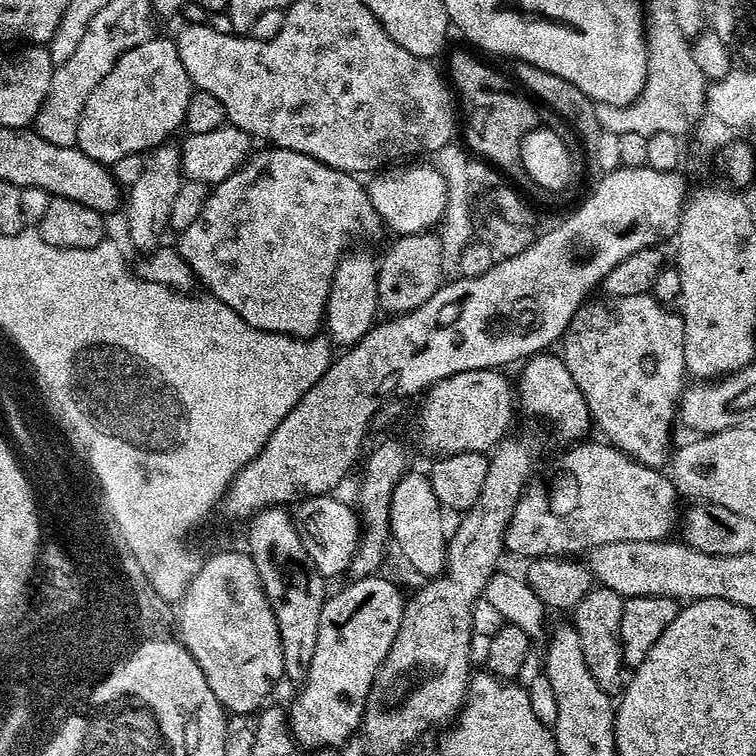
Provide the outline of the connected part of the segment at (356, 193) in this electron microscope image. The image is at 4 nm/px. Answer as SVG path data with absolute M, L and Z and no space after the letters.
M271 146L261 148L264 148L261 152L259 150L253 151L245 160L244 165L238 170L234 170L234 174L230 174L230 178L226 178L209 191L198 218L194 218L194 222L190 222L190 226L186 226L186 230L179 233L178 251L180 257L186 262L186 266L190 266L190 270L195 274L197 281L201 285L205 284L208 287L205 289L211 295L221 300L226 306L230 306L230 310L234 310L250 326L254 326L263 332L277 332L280 336L307 340L317 335L325 323L328 311L328 295L330 294L334 272L338 262L353 247L352 239L374 239L380 230L382 231L382 223L379 214L375 212L374 206L371 205L367 187L363 183L360 185L356 181L359 179L353 173L334 170L330 166L326 166L306 154L298 154L294 150Z

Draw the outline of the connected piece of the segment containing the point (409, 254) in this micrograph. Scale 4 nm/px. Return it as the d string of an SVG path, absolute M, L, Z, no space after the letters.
M435 231L397 235L392 245L384 252L384 260L378 264L378 298L380 308L392 316L418 310L445 283L444 265L446 259L442 252L442 242Z

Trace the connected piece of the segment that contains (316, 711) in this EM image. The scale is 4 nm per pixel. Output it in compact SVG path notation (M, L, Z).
M384 574L361 576L351 582L349 588L325 599L314 662L310 662L308 677L302 681L304 689L287 709L292 737L304 750L339 750L353 739L352 732L361 731L368 695L404 617L406 596Z

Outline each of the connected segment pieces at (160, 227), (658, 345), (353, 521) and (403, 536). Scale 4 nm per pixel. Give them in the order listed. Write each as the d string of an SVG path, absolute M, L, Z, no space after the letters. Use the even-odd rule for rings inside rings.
M165 142L145 159L138 182L134 182L134 186L126 192L128 240L137 248L137 253L147 254L161 247L160 235L169 231L170 210L174 207L174 198L178 195L181 183L180 149L175 143Z
M651 294L599 299L585 302L568 323L562 337L564 365L578 390L582 390L582 398L586 398L593 425L604 431L603 439L631 460L648 468L663 469L674 451L672 423L677 423L678 405L686 387L684 319L679 311L661 304Z
M332 494L307 497L295 509L297 512L294 512L302 546L306 546L306 554L310 554L314 566L326 578L347 573L351 569L356 547L360 545L360 518L357 509L351 503L343 504L334 497Z
M415 470L405 473L398 486L394 488L394 494L391 495L390 502L390 524L393 545L400 550L403 558L423 577L423 579L435 579L444 572L448 558L448 528L444 526L444 509L434 494L431 479L415 472Z

